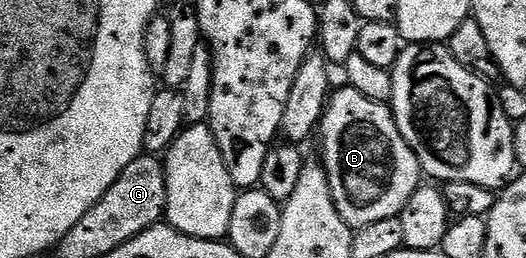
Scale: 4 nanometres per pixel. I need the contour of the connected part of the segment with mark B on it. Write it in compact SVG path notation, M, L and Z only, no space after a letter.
M342 86L342 89L335 91L331 95L330 102L326 106L326 113L322 116L320 125L320 137L322 136L322 156L320 155L320 163L328 174L328 182L330 183L330 193L334 199L336 210L340 214L340 218L344 218L344 222L349 224L351 229L357 230L368 226L371 222L380 222L383 218L392 218L393 216L401 216L404 206L408 202L408 198L412 198L412 194L420 186L418 179L423 179L424 173L418 164L418 159L413 150L408 146L408 142L404 142L404 138L400 134L400 130L394 121L394 113L386 104L380 102L372 102L372 98L364 98L364 94L360 94L355 88Z

